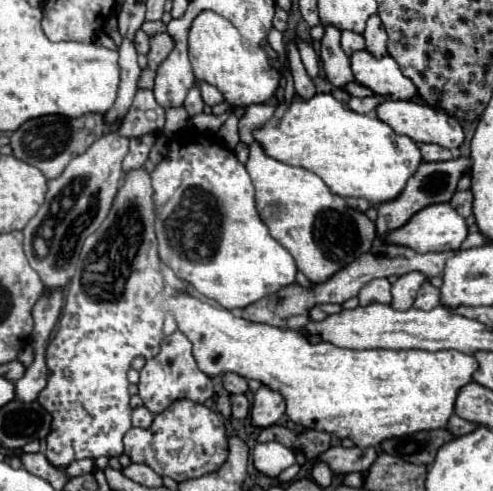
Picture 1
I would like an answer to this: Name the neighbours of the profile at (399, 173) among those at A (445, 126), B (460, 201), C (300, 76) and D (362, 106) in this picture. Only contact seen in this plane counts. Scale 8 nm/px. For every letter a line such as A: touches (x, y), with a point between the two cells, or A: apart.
A: touches (394, 129)
B: apart
C: touches (304, 99)
D: touches (358, 112)

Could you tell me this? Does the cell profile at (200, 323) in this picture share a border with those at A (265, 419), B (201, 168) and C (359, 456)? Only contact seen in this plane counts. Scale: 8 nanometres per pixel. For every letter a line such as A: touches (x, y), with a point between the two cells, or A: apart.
A: touches (279, 393)
B: touches (206, 296)
C: touches (366, 446)

